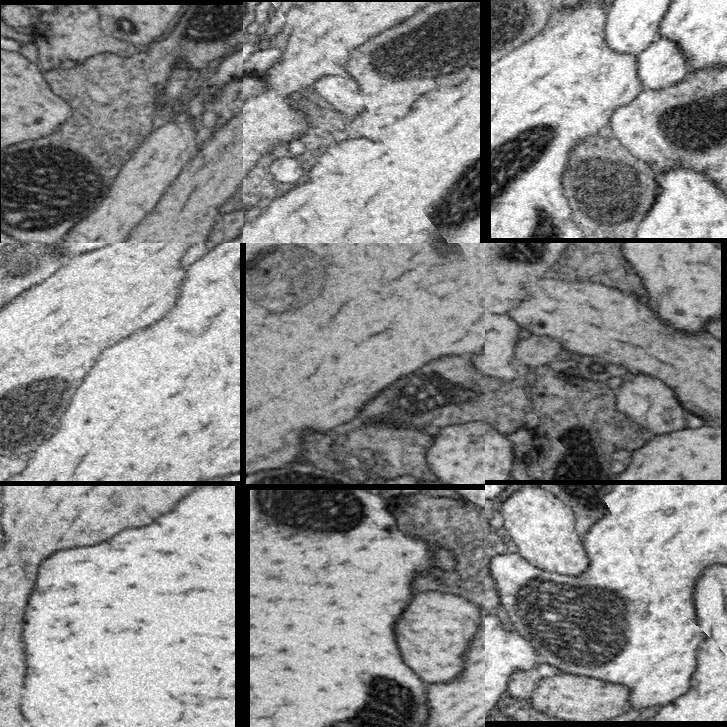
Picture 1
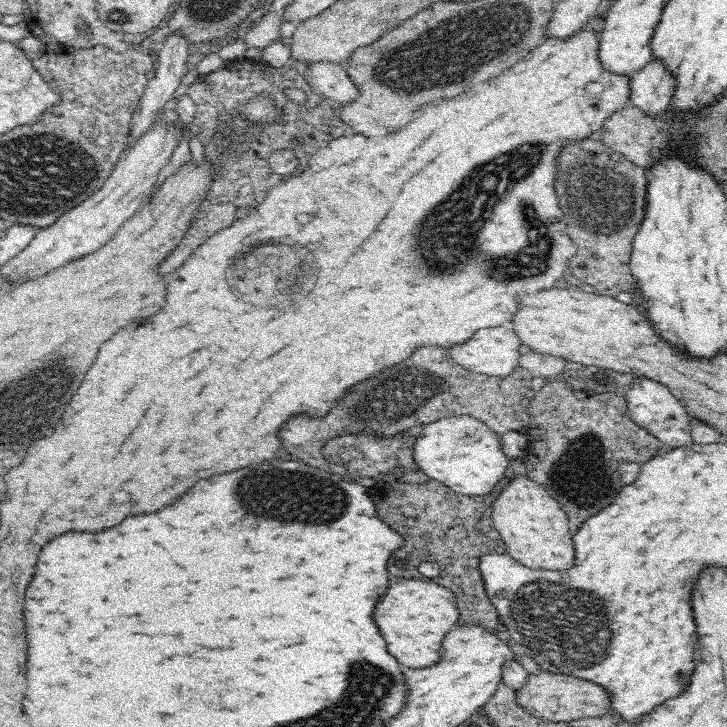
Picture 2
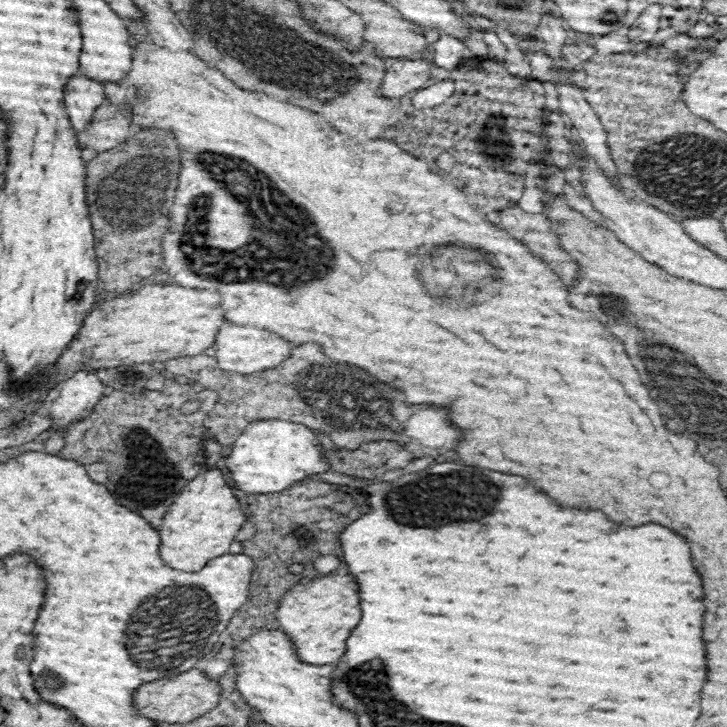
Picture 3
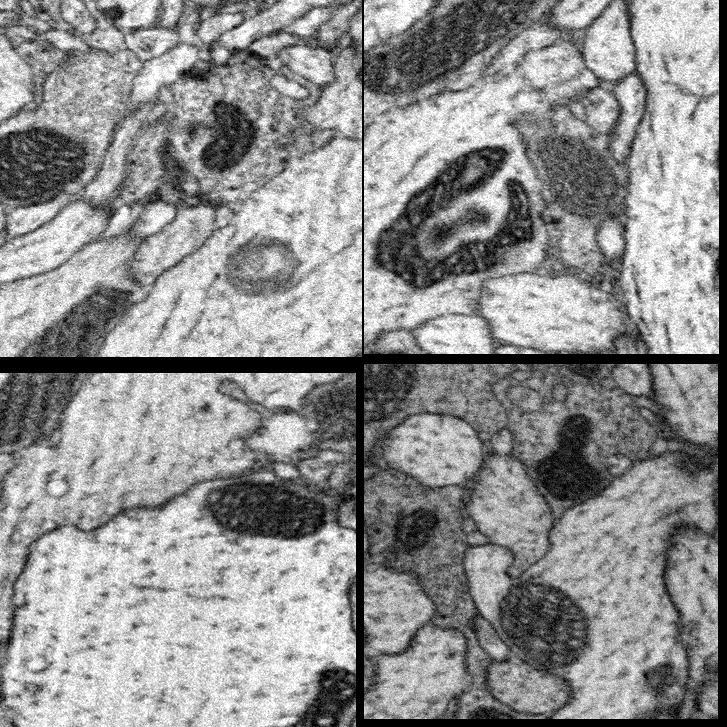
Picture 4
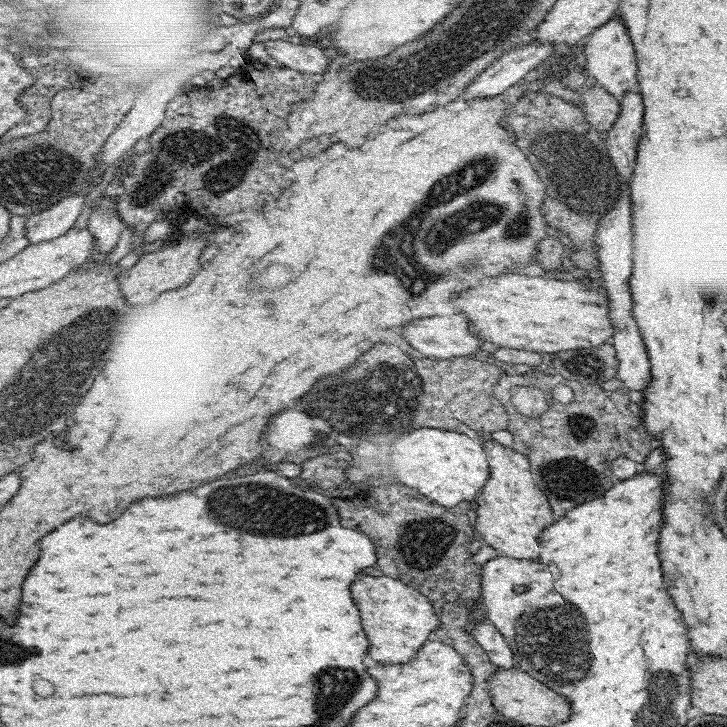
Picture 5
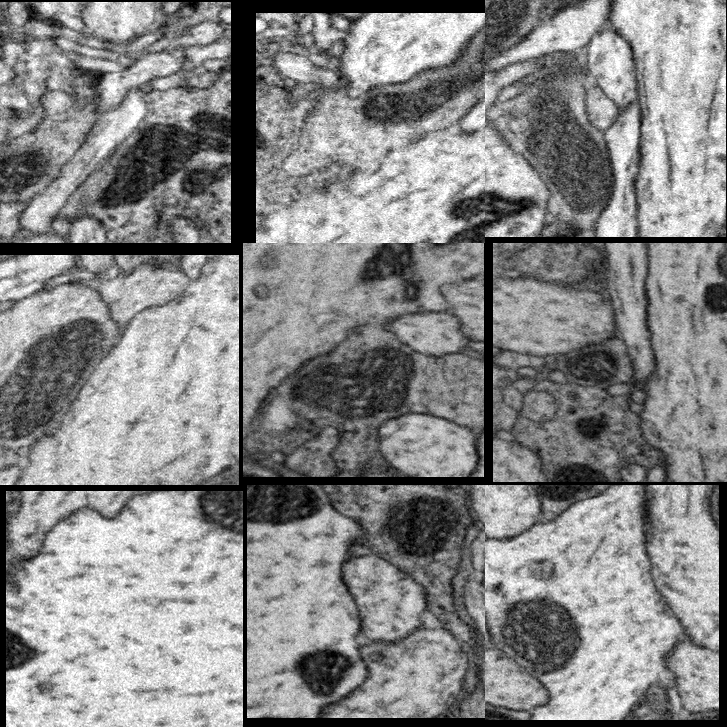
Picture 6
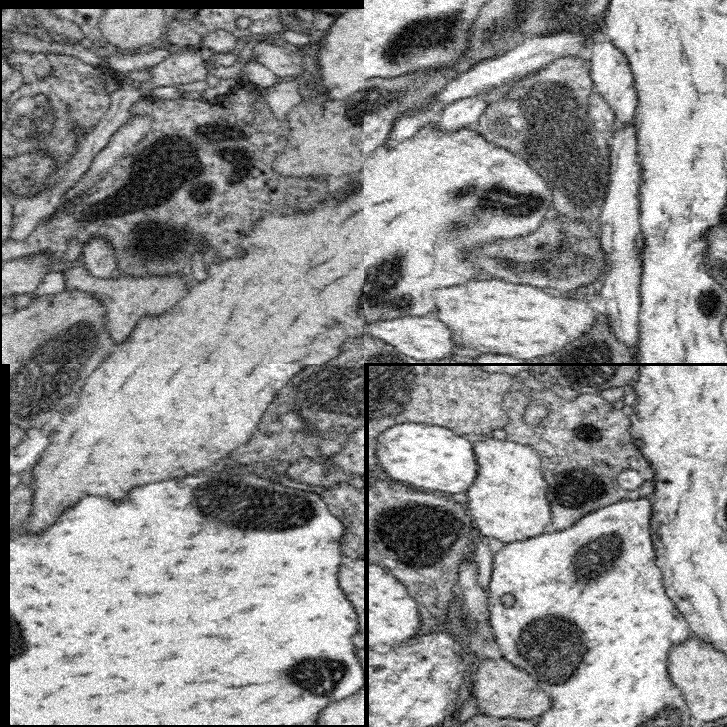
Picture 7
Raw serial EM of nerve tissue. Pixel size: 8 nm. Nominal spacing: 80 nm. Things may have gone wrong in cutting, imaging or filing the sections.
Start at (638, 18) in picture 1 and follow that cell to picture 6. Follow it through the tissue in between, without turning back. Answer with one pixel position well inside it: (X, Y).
(611, 59)

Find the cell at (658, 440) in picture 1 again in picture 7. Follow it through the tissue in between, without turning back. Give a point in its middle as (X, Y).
(584, 610)

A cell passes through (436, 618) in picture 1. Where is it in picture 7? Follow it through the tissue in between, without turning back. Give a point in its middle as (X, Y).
(385, 615)

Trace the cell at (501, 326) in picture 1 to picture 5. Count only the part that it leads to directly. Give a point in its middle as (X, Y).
(451, 338)

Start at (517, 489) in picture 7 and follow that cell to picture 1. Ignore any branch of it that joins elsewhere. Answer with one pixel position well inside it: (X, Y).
(544, 529)

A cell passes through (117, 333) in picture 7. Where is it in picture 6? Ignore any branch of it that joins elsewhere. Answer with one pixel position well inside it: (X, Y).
(149, 284)

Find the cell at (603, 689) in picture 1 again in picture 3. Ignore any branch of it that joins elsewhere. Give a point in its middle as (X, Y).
(176, 700)

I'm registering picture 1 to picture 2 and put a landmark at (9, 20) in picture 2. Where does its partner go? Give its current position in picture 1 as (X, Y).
(14, 31)

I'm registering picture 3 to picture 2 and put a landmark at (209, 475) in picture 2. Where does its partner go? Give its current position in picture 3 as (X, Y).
(517, 475)

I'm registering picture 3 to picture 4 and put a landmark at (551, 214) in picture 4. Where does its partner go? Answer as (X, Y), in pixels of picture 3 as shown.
(167, 224)

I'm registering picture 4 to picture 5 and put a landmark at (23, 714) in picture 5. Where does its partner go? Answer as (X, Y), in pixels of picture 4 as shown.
(11, 716)

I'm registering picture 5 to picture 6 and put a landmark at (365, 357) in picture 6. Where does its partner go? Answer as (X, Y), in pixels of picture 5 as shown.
(370, 372)

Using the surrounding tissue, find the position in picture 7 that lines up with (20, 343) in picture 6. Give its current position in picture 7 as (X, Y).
(26, 340)

